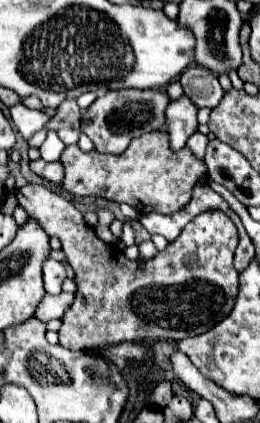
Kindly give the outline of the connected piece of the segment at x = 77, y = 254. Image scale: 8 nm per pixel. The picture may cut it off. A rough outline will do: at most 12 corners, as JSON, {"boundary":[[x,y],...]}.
{"boundary":[[42,184],[18,204],[62,242],[68,350],[182,340],[234,308],[234,222],[206,210],[128,262]]}

